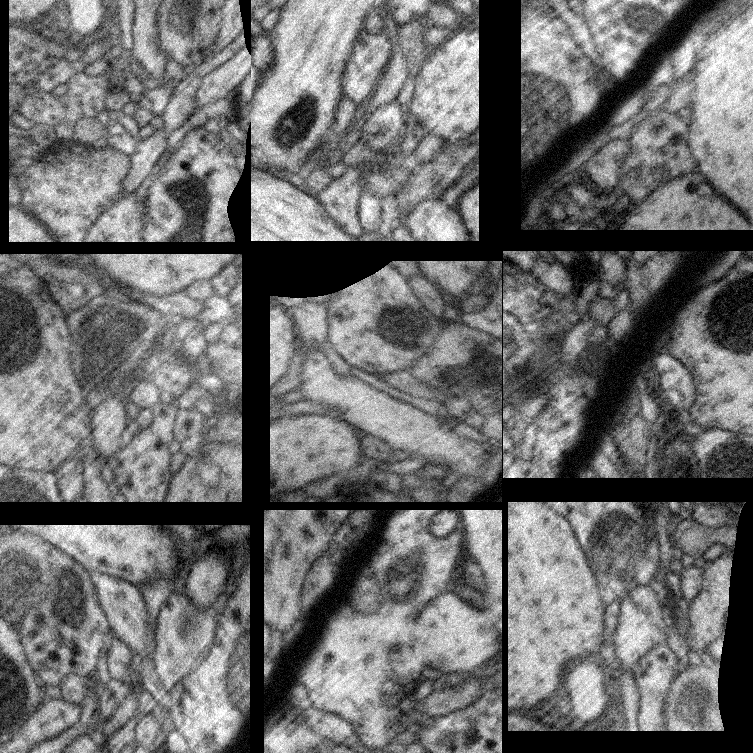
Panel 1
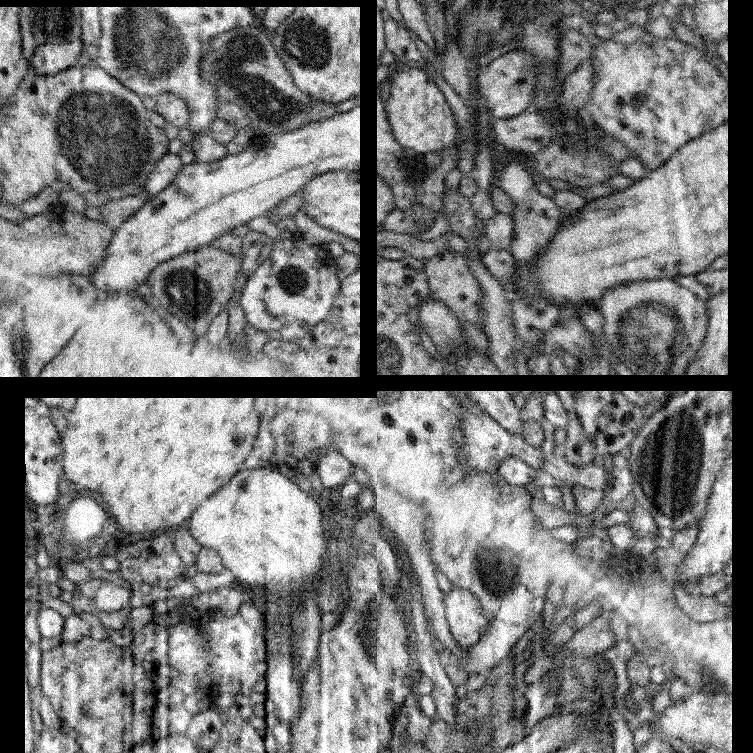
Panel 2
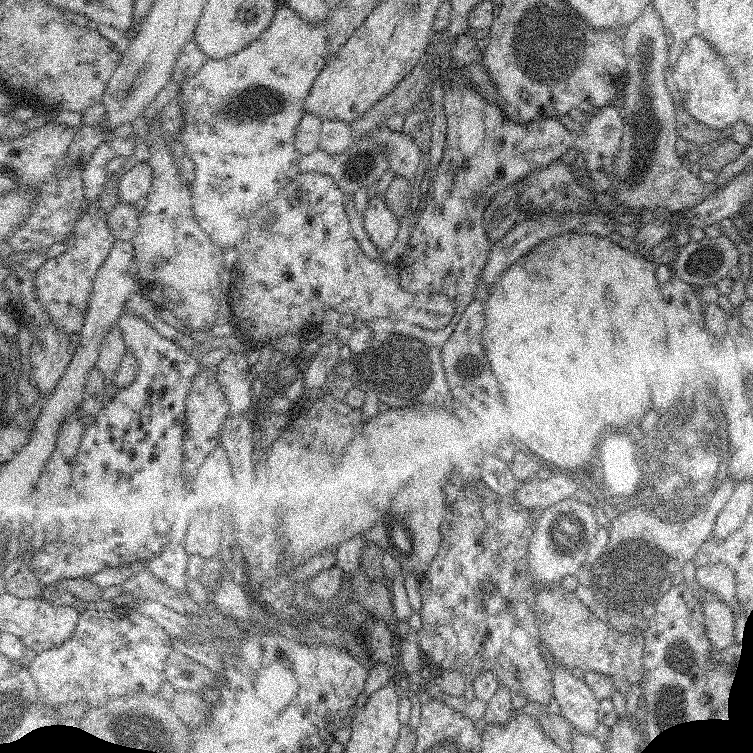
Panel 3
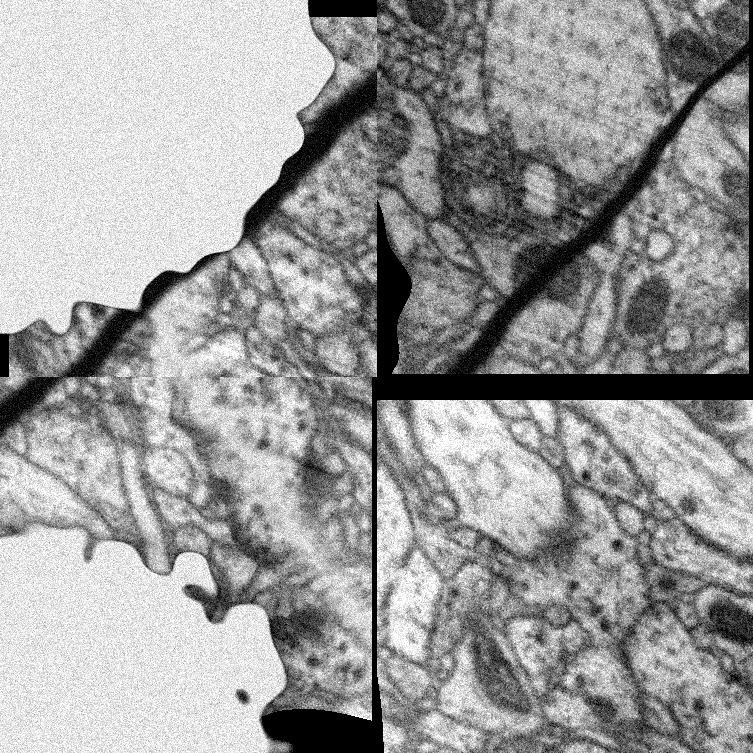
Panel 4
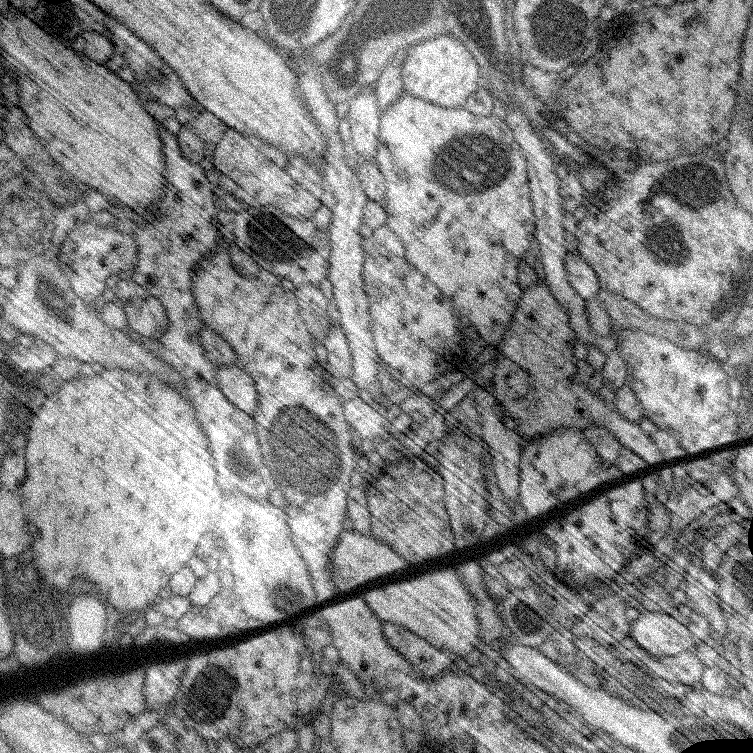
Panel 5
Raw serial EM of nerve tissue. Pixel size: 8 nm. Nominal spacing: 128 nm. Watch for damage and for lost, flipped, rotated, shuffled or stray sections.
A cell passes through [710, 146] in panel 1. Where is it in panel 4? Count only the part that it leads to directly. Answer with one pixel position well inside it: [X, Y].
[572, 60]

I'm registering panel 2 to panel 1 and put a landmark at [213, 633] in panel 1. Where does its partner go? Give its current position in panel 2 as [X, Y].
[421, 339]

